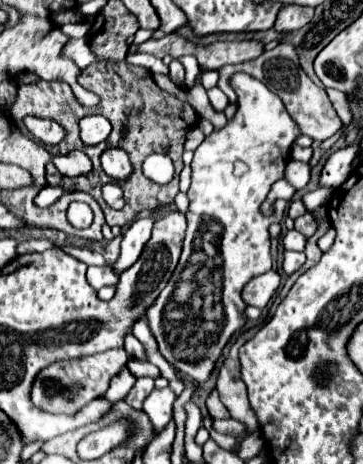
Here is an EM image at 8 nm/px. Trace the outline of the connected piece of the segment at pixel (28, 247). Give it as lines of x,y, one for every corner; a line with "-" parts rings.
29,239
29,241
23,241
17,245
17,253
23,255
23,253
35,253
35,251
45,251
45,249
53,249
53,241
47,241
47,239

